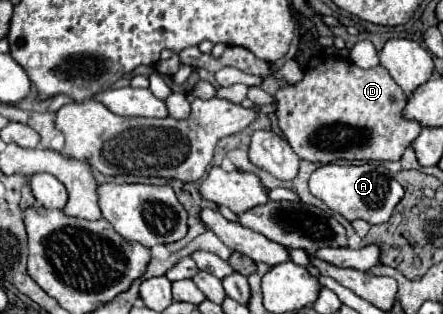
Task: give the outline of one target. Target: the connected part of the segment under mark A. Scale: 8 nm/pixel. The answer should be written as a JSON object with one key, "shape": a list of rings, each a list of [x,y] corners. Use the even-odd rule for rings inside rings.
{"shape":[[[328,163],[328,165],[322,165],[310,177],[310,193],[314,197],[322,199],[328,205],[328,209],[340,213],[346,221],[364,219],[370,225],[386,223],[390,219],[394,207],[404,197],[402,185],[380,163],[364,163],[364,165]]]}

